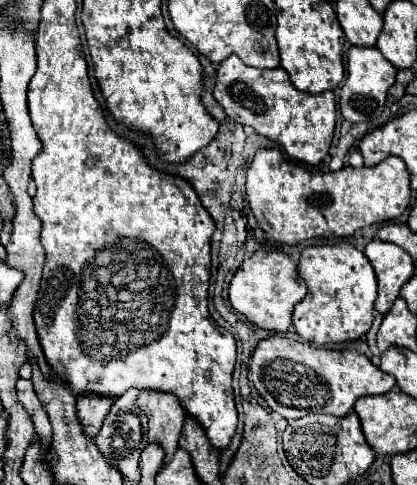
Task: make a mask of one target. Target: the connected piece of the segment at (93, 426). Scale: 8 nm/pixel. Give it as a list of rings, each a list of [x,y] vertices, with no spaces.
[[[79,395],[77,397],[77,417],[89,435],[97,435],[115,399],[103,399],[103,395]]]

